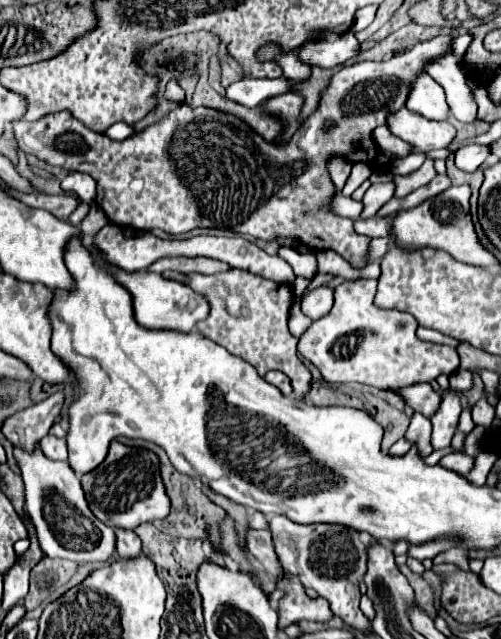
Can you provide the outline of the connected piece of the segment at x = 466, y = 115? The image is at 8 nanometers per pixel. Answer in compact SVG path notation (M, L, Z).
M468 34L454 38L446 54L430 58L424 66L426 74L430 74L446 90L448 106L460 122L476 120L476 102L472 102L472 90L466 86L466 76L460 70L460 58L464 56L470 40L472 38Z

